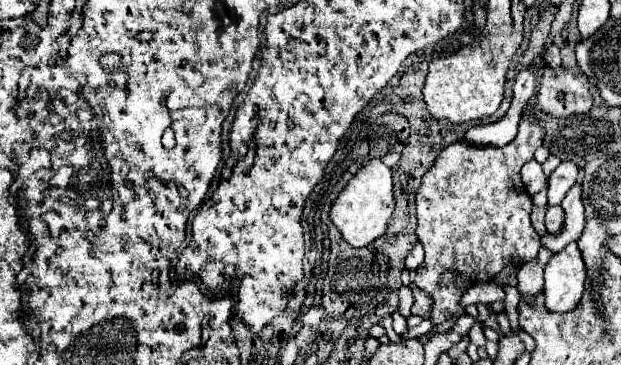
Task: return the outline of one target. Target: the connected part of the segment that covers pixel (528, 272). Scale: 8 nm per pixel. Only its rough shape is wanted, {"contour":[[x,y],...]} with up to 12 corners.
{"contour":[[553,252],[539,256],[519,268],[517,288],[521,296],[543,290],[543,270]]}

